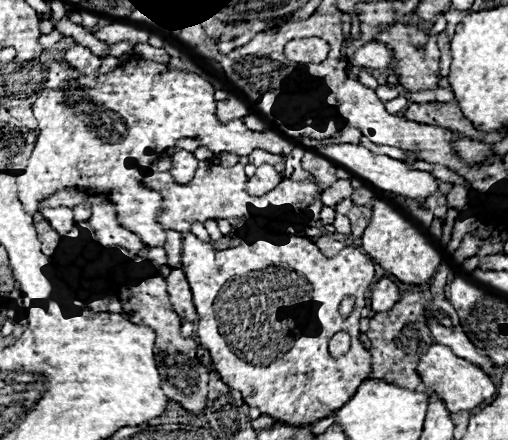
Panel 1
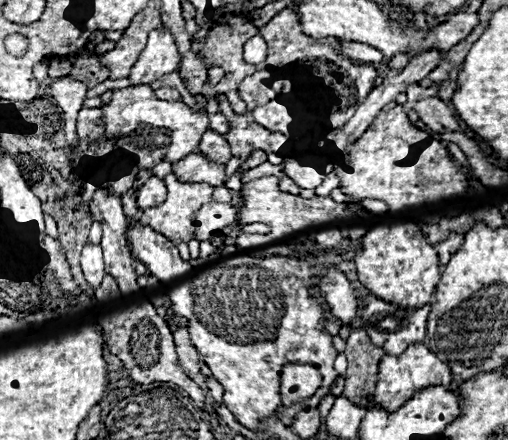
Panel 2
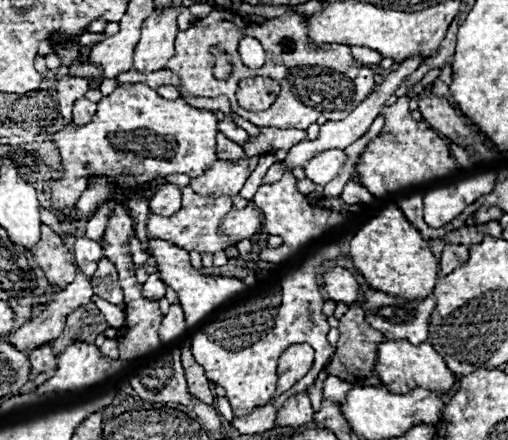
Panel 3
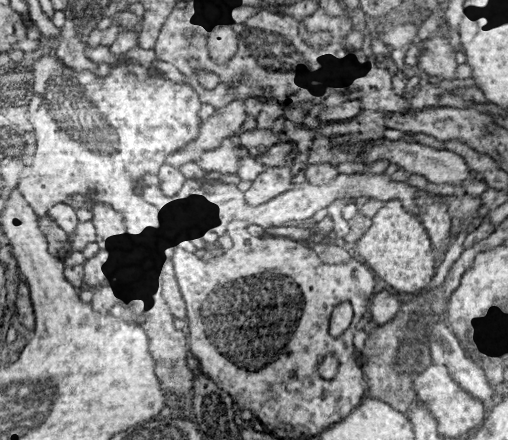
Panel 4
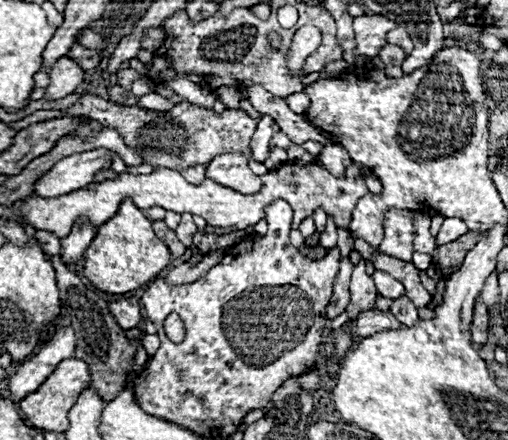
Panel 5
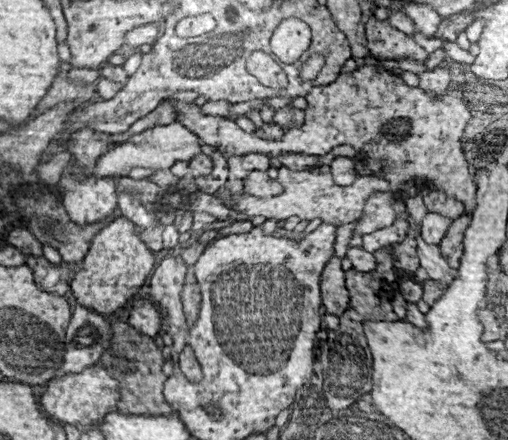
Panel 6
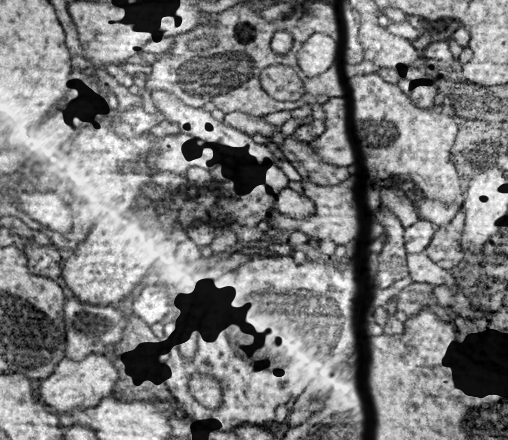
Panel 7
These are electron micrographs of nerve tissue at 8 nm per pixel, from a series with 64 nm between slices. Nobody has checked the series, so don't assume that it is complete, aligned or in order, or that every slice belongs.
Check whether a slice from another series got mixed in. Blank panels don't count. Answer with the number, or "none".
none

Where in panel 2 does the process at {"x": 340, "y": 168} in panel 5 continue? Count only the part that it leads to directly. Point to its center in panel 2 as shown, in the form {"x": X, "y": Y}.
{"x": 153, "y": 192}

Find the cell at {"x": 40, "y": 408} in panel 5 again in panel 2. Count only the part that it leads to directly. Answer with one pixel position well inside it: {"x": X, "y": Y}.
{"x": 399, "y": 378}

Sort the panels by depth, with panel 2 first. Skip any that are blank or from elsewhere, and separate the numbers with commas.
2, 3, 7, 6, 1, 4, 5

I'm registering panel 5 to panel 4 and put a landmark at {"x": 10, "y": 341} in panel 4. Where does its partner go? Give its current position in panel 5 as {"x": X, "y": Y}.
{"x": 500, "y": 361}

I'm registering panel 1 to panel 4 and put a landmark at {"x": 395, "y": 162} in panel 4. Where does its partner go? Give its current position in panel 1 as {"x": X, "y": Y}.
{"x": 376, "y": 175}

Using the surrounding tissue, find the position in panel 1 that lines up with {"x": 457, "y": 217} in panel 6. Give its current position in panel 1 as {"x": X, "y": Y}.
{"x": 39, "y": 209}

